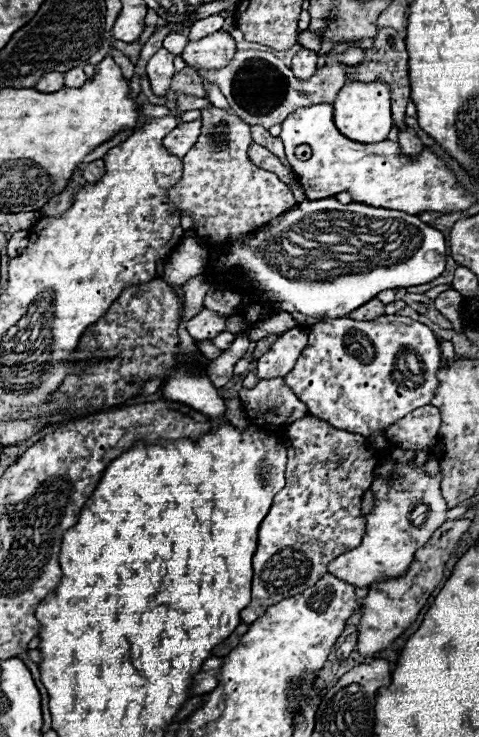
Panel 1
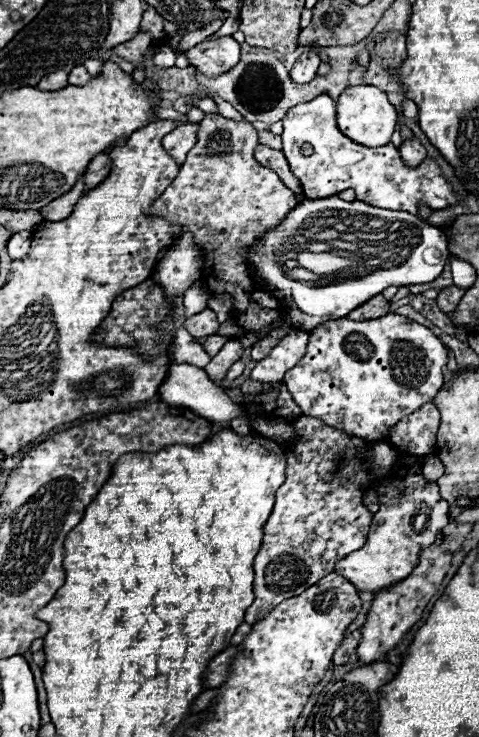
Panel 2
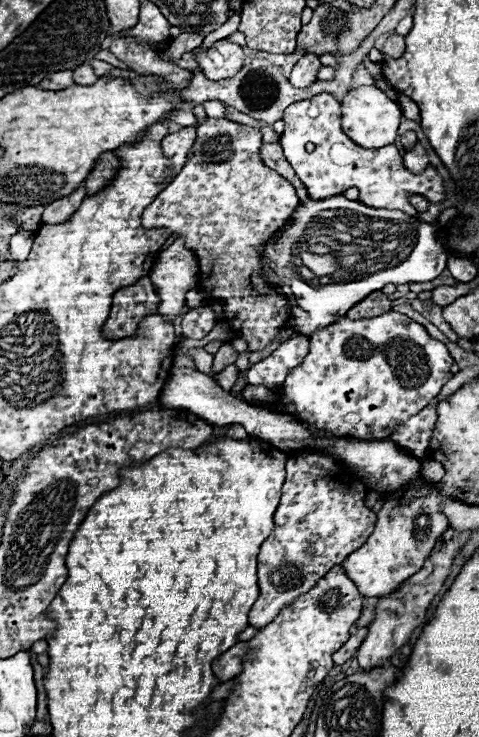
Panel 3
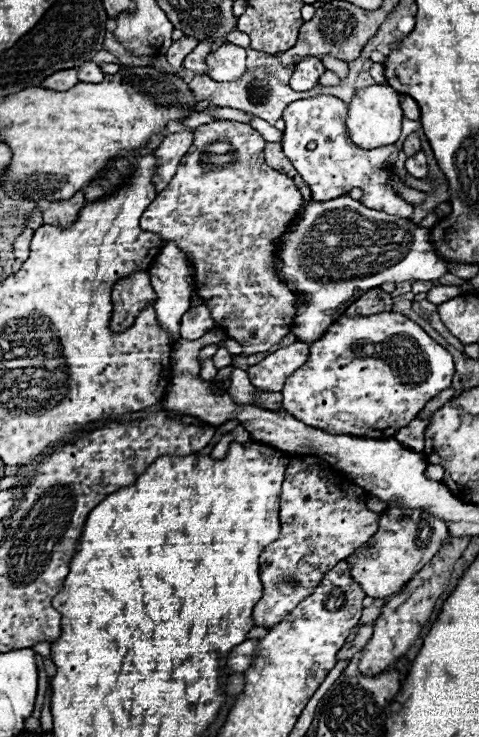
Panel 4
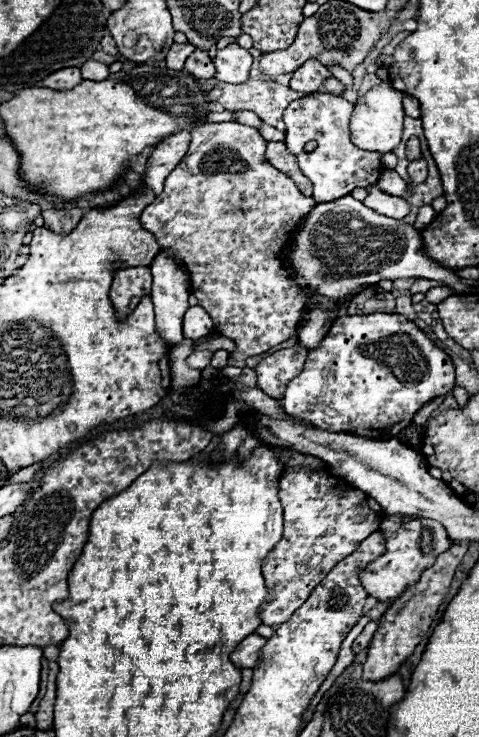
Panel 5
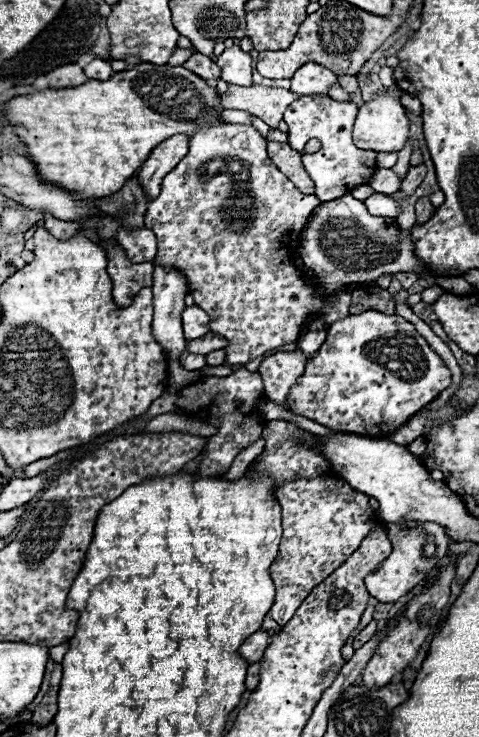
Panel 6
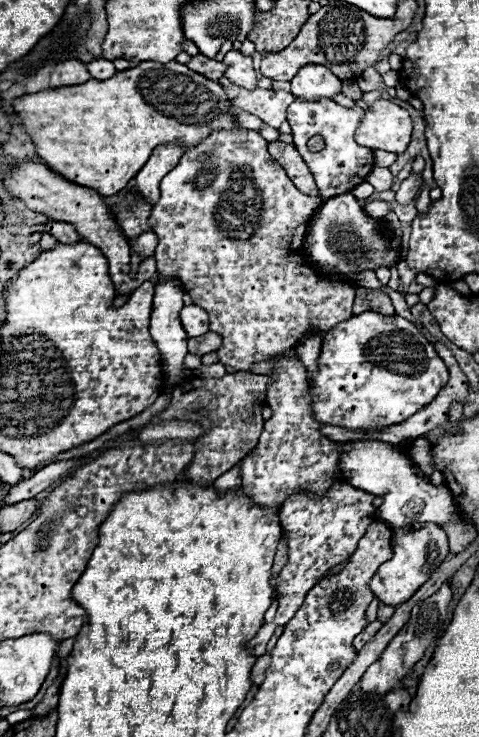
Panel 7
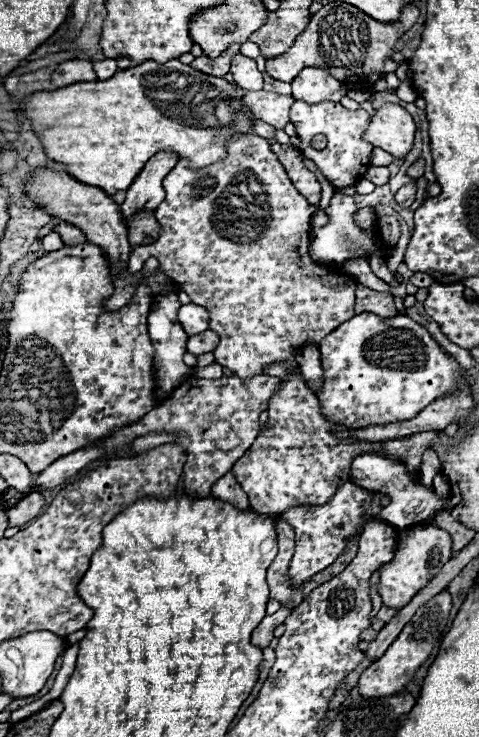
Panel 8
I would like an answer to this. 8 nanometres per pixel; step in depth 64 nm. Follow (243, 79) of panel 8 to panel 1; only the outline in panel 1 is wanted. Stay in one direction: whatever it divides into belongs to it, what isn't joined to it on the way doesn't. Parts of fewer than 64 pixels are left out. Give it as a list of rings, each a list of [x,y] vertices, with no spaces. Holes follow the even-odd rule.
[[[220,30],[220,32],[204,36],[198,42],[188,42],[182,52],[182,58],[192,68],[218,70],[218,68],[228,66],[234,54],[236,54],[234,38]]]

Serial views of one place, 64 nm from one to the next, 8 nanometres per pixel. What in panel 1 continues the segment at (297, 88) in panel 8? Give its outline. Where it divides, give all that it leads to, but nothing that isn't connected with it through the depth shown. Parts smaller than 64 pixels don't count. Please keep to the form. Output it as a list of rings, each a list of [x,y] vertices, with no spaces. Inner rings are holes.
[[[300,50],[296,52],[294,60],[292,60],[292,72],[298,80],[308,80],[314,76],[316,72],[316,60],[318,60],[318,54],[314,50]]]

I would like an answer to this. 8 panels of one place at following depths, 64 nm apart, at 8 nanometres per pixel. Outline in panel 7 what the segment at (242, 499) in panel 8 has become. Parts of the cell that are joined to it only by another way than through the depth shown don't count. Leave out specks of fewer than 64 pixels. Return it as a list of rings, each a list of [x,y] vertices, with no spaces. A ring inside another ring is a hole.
[[[236,464],[232,470],[228,470],[224,476],[220,476],[220,478],[214,482],[214,488],[216,488],[216,492],[220,492],[220,494],[238,490],[238,488],[240,488],[240,470],[238,470],[238,464]]]

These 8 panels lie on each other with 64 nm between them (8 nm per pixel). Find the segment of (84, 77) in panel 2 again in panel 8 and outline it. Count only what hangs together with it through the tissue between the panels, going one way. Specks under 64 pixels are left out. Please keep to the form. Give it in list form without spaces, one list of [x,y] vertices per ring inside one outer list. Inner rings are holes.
[[[102,60],[102,62],[94,62],[94,70],[98,72],[98,80],[108,80],[112,78],[116,72],[118,72],[118,66],[116,66],[116,60]]]

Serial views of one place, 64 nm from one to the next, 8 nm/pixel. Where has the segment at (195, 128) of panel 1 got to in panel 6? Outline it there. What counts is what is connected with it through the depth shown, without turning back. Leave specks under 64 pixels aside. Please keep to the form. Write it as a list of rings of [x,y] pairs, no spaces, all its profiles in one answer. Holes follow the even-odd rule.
[[[172,136],[158,144],[138,172],[138,182],[150,200],[158,198],[162,178],[176,168],[188,152],[188,136]]]

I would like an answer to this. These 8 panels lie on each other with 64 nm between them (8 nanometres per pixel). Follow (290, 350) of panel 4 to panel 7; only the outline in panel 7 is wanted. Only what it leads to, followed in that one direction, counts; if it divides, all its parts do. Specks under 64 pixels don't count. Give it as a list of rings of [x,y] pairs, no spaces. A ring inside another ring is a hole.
[[[278,356],[276,372],[270,376],[268,408],[272,416],[264,422],[262,436],[256,448],[242,458],[242,492],[262,508],[280,508],[284,500],[298,492],[324,496],[332,484],[340,482],[340,448],[338,442],[320,434],[320,422],[312,412],[312,396],[308,392],[306,368],[296,356]]]

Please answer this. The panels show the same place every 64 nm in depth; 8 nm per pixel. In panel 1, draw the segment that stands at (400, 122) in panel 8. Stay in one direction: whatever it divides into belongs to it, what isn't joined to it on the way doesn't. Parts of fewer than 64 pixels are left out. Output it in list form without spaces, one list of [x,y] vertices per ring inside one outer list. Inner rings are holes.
[[[348,82],[334,100],[334,120],[338,130],[350,140],[364,144],[384,142],[390,128],[394,126],[390,110],[390,88],[382,82]]]

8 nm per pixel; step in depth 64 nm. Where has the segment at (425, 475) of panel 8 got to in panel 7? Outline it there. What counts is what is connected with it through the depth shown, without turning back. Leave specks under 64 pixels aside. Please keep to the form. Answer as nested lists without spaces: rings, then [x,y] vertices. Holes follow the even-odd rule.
[[[416,438],[412,444],[412,458],[416,460],[418,468],[426,474],[426,478],[430,478],[434,472],[434,462],[432,462],[430,450],[432,450],[432,446],[426,438]]]

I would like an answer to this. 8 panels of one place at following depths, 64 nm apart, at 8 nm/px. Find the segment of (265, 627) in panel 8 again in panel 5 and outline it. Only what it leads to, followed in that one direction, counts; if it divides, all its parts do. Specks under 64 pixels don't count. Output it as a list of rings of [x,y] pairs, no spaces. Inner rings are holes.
[[[284,472],[282,478],[280,478],[280,488],[278,488],[278,496],[280,496],[280,502],[282,502],[282,508],[284,508],[284,536],[282,540],[276,544],[276,548],[270,552],[268,560],[264,560],[264,578],[268,580],[268,584],[272,584],[272,600],[264,606],[264,612],[262,612],[262,624],[268,624],[268,626],[274,626],[274,624],[282,624],[284,620],[288,620],[296,608],[300,608],[300,604],[304,604],[304,600],[312,594],[312,590],[324,580],[324,576],[340,562],[344,560],[346,556],[350,556],[362,540],[366,540],[370,536],[370,532],[376,532],[380,522],[382,522],[382,514],[374,512],[368,508],[368,502],[366,502],[366,494],[364,492],[358,492],[358,490],[352,490],[348,492],[349,486],[345,480],[339,477],[326,476],[324,472]],[[248,636],[244,642],[238,644],[236,652],[232,652],[232,660],[236,660],[236,664],[240,664],[242,668],[254,666],[258,662],[258,654],[264,642],[266,642],[264,636]]]

